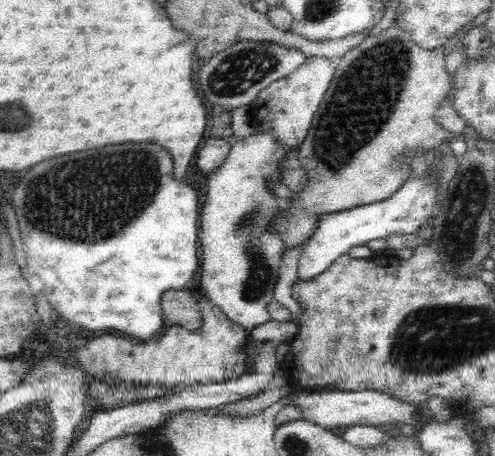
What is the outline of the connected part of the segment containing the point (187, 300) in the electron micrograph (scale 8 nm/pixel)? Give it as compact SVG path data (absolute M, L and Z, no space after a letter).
M186 289L166 291L160 296L163 313L163 326L179 324L189 331L195 331L202 326L202 315L197 301Z

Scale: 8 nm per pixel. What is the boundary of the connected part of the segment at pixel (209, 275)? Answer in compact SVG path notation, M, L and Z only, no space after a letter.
M256 130L252 134L231 142L226 160L220 167L208 176L208 192L206 202L202 208L202 216L199 216L200 244L202 259L201 285L204 288L205 296L221 312L224 312L233 323L245 328L247 343L253 342L251 332L260 324L267 323L270 314L268 304L274 300L274 286L278 280L278 270L284 244L280 236L272 235L269 232L269 221L280 213L279 204L271 188L271 183L282 184L282 172L286 170L285 164L292 158L298 158L299 147L295 147L289 154L289 149L284 144L277 142L268 130Z

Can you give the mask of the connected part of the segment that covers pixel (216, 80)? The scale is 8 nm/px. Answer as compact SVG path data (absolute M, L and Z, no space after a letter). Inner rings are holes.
M240 41L205 61L200 70L200 90L213 106L220 104L225 110L232 111L251 102L260 90L275 80L294 72L306 59L304 52L297 48L286 48L268 41Z

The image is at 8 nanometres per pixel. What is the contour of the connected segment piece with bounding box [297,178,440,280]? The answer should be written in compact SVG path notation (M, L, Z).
M411 178L388 200L320 216L315 232L303 248L298 262L297 278L308 280L318 276L324 270L328 270L337 257L348 254L350 248L366 246L376 239L412 235L422 230L437 210L439 188L438 183L430 183L428 179Z

